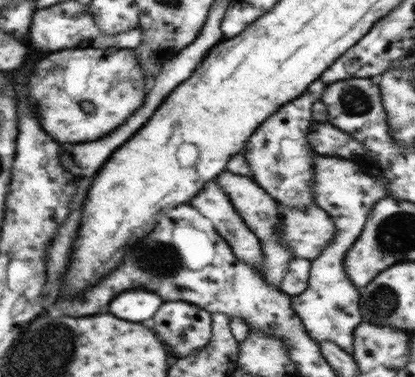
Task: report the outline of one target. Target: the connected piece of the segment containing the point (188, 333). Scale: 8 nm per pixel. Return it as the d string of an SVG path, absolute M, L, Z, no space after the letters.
M164 302L162 308L154 314L154 332L164 344L170 346L170 352L176 358L186 358L202 350L212 338L212 315L194 304L186 302Z

